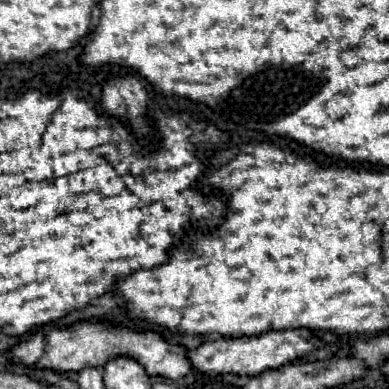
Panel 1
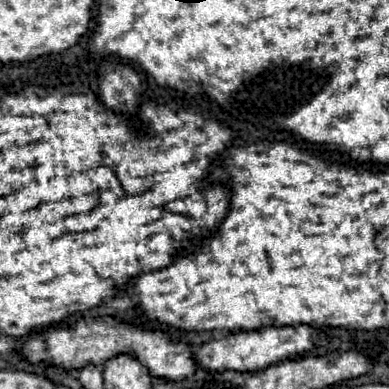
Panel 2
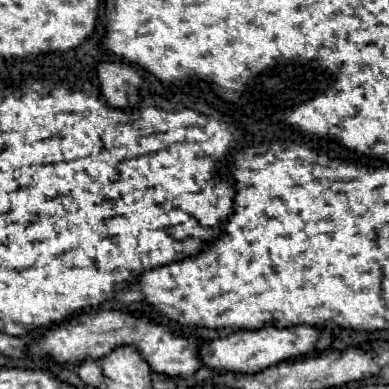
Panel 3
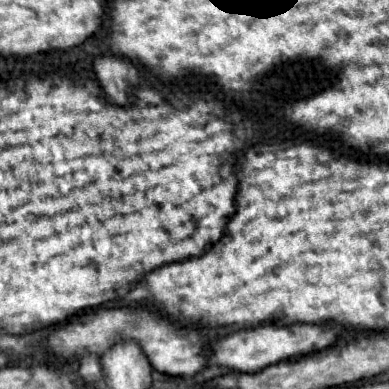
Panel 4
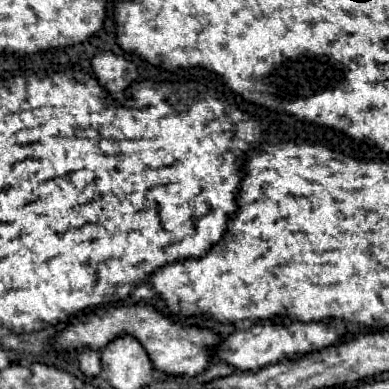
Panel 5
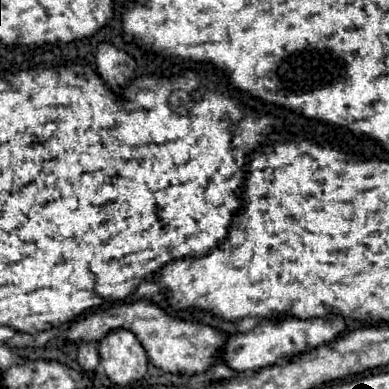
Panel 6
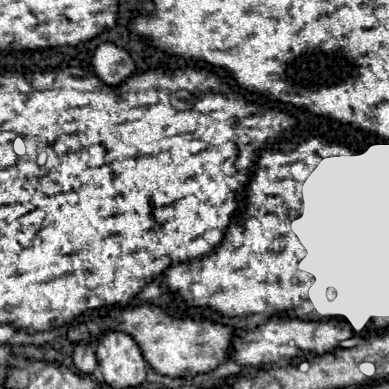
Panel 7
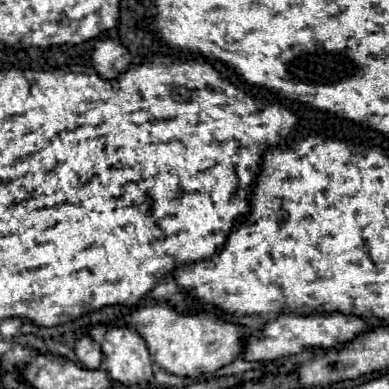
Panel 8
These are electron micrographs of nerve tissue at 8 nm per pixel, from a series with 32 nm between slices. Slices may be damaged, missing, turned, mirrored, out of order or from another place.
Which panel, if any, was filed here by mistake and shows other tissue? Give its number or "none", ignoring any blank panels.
none

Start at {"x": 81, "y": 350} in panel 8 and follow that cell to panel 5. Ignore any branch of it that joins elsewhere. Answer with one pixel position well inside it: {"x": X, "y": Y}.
{"x": 89, "y": 360}

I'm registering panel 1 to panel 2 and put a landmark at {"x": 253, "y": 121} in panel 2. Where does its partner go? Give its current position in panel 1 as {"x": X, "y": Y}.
{"x": 252, "y": 121}

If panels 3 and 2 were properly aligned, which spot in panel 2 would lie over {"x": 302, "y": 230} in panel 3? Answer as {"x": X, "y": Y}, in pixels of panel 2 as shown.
{"x": 300, "y": 229}

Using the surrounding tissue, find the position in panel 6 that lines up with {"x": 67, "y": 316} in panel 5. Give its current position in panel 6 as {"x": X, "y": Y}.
{"x": 67, "y": 317}

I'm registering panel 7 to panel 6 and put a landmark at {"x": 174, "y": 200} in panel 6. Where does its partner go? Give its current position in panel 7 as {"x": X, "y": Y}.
{"x": 171, "y": 200}

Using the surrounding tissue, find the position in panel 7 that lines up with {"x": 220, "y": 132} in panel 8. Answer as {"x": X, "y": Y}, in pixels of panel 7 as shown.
{"x": 219, "y": 135}

